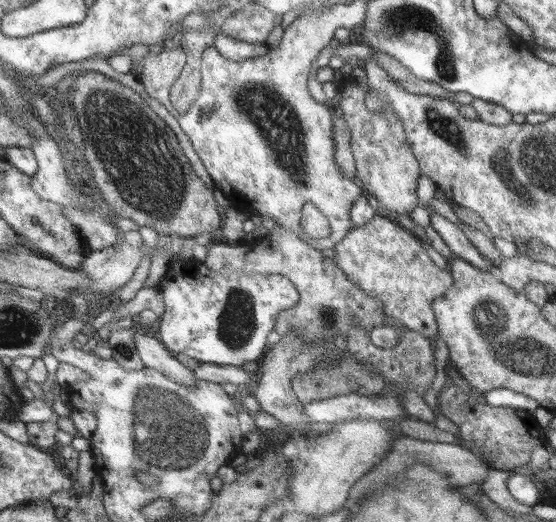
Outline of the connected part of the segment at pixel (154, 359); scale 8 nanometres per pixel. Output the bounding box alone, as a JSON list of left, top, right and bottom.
[133,332,197,387]

